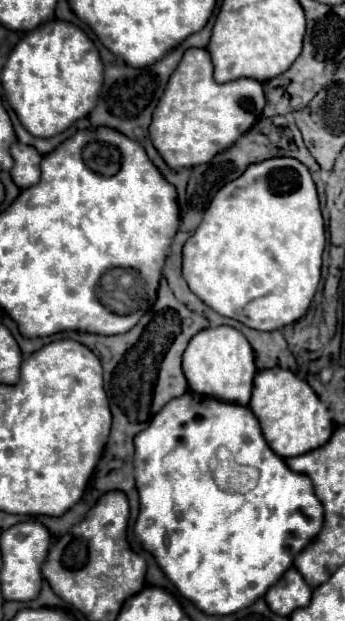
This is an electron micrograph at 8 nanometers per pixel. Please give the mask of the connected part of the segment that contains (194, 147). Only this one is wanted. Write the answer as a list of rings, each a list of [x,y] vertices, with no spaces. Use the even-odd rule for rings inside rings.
[[[189,48],[179,62],[177,70],[169,78],[169,84],[153,112],[153,122],[149,126],[149,136],[153,140],[153,146],[163,156],[169,168],[193,168],[199,164],[209,162],[215,154],[229,148],[241,134],[245,134],[259,118],[265,106],[265,92],[263,84],[257,80],[241,78],[229,84],[219,84],[213,80],[213,66],[211,56],[207,50]]]

